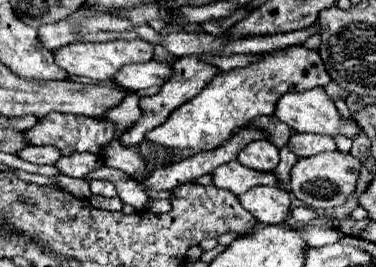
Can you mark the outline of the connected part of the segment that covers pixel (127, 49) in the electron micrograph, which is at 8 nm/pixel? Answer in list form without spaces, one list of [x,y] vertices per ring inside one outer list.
[[[108,40],[108,42],[72,42],[68,46],[62,46],[54,52],[54,62],[66,70],[72,76],[82,76],[90,80],[110,80],[116,70],[120,70],[124,64],[132,62],[148,62],[152,60],[152,44],[140,42],[140,40]]]

